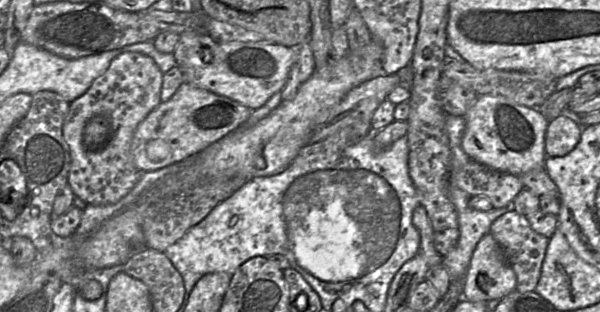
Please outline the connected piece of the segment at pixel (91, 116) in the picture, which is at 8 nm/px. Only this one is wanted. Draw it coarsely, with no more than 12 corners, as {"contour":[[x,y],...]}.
{"contour":[[122,53],[70,103],[67,183],[108,205],[144,173],[131,143],[161,103],[151,57]]}

